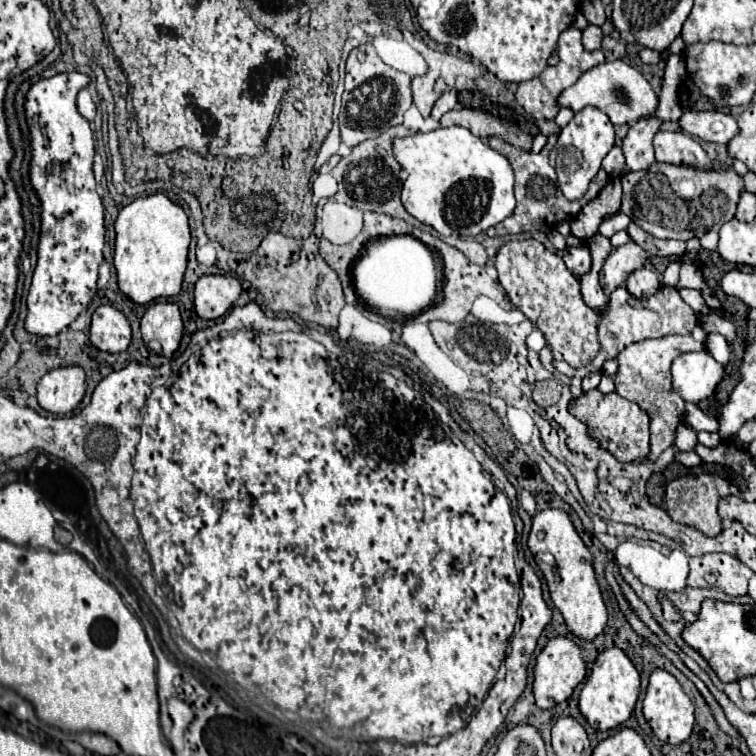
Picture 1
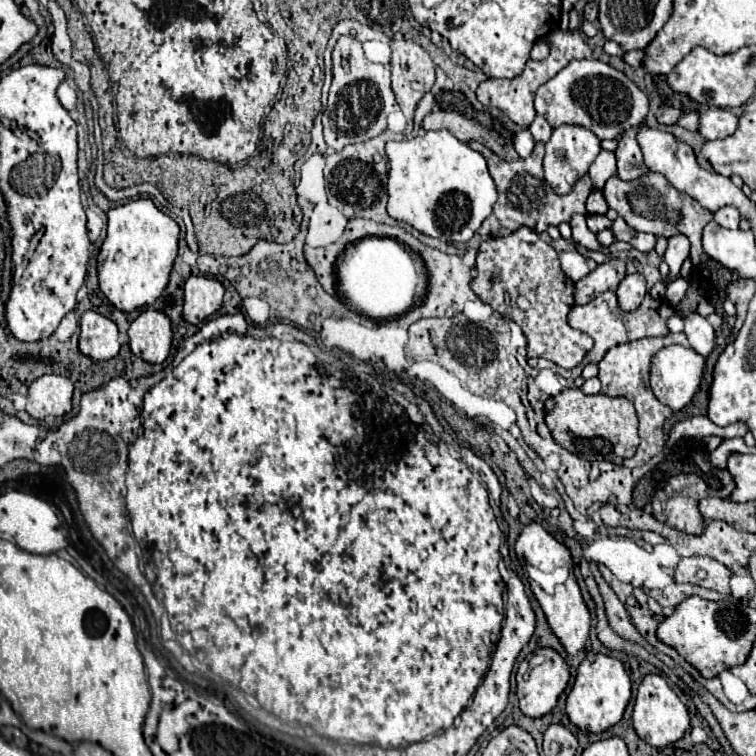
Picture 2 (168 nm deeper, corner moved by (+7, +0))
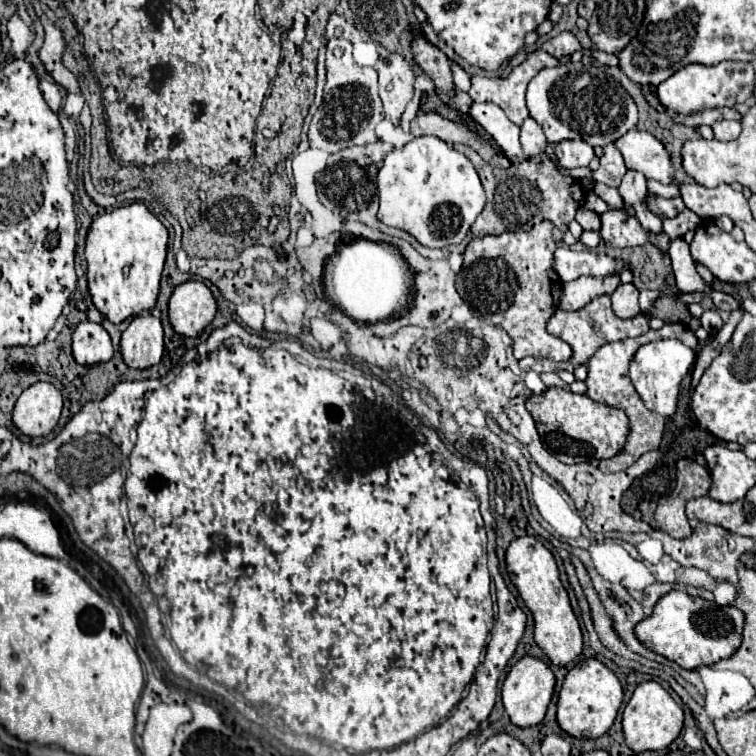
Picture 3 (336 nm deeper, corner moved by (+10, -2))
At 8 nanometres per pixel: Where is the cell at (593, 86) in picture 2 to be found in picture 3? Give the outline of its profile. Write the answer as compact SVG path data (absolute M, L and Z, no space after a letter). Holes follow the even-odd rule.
M582 62L542 68L528 84L526 106L552 144L562 140L584 140L590 146L606 146L632 130L638 122L638 108L630 94L614 78Z

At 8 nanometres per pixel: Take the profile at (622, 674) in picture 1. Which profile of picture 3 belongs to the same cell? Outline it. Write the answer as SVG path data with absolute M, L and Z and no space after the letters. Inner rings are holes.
M586 658L568 670L558 696L558 726L574 738L598 738L610 730L622 704L622 684L616 674L596 658Z

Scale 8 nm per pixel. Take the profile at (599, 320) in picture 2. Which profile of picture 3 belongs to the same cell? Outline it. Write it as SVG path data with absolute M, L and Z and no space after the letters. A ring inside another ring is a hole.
M600 296L596 300L592 300L590 304L586 304L580 310L574 312L564 312L564 310L556 310L552 314L552 318L546 324L546 330L552 336L562 338L564 342L568 342L572 346L572 358L568 364L562 364L564 370L574 370L580 364L586 364L590 360L590 356L604 346L606 342L616 342L616 340L624 340L626 336L642 336L644 332L648 332L648 314L638 314L632 320L622 320L612 312L610 306L610 296Z

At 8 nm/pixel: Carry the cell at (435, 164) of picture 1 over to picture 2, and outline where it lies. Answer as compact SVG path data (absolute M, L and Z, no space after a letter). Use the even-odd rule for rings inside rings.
M433 130L425 132L423 136L387 142L385 152L391 168L387 176L387 212L391 218L405 222L433 238L441 238L447 242L467 242L479 230L479 226L493 214L493 206L497 202L497 188L489 174L487 160L477 150L457 140L449 130Z

